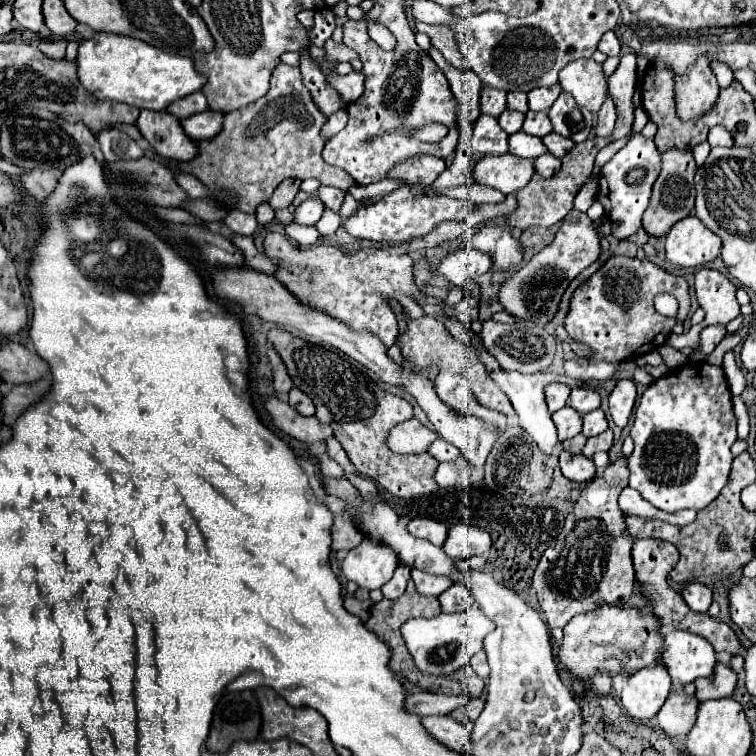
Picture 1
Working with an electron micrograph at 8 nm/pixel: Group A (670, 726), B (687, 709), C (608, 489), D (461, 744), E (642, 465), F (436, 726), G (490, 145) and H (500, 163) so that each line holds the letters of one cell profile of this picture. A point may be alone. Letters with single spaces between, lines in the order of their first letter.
A B
C
D F
E
G
H

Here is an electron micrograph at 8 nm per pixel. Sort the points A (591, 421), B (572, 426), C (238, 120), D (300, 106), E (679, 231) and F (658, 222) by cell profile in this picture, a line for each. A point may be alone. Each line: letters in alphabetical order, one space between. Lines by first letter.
A
B
C D
E
F

